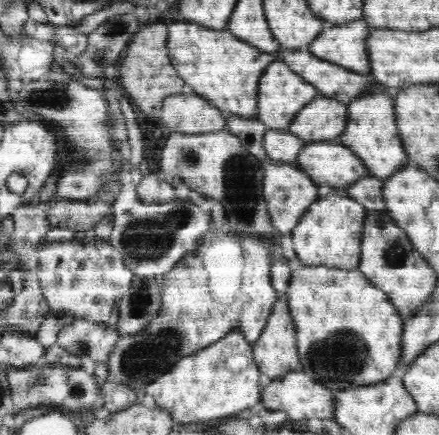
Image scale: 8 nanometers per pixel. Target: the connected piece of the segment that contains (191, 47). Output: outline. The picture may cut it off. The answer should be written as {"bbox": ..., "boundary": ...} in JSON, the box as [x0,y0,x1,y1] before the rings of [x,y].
{"bbox":[166,23,278,118],"boundary":[[[174,23],[169,37],[166,48],[188,91],[204,96],[227,115],[257,118],[258,83],[266,67],[278,59],[278,52],[258,51],[227,30],[210,30],[194,23]]]}

